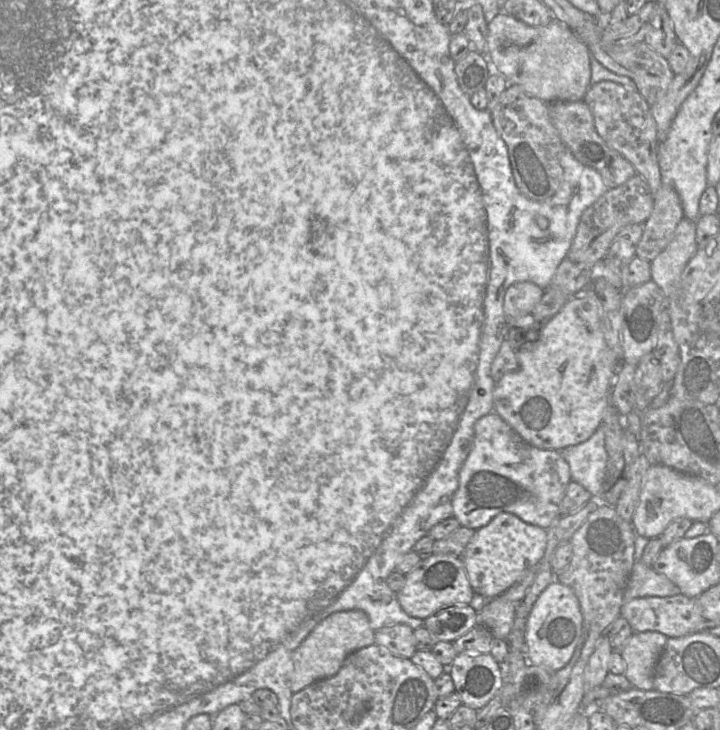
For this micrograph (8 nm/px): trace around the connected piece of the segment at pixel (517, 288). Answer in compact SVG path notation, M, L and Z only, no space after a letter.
M520 281L512 284L504 298L504 313L507 322L514 326L515 322L531 313L541 300L545 290L533 282Z

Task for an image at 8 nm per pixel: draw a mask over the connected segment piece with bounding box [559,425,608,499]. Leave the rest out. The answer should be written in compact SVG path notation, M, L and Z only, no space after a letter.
M600 425L585 442L565 447L559 451L570 467L571 479L582 485L594 499L598 499L605 476L608 453L605 449L605 431Z

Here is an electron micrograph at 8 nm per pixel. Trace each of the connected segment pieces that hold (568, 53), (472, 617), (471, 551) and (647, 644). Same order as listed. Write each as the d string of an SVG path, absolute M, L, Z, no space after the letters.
M502 12L487 23L487 49L496 67L508 84L521 86L524 91L545 103L584 100L591 86L591 53L587 45L563 22L553 18L542 26L529 26Z
M468 605L440 609L424 619L424 627L437 642L454 642L478 624L478 612Z
M502 512L487 525L475 530L460 558L473 591L485 599L493 599L507 591L529 570L537 569L546 545L546 529L526 523L515 514Z
M656 631L634 632L620 649L625 661L624 676L637 689L652 690L654 667L668 637Z

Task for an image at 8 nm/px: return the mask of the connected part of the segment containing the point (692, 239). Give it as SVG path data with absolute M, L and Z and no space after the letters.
M683 218L668 246L651 262L651 279L667 298L697 249L696 221Z

